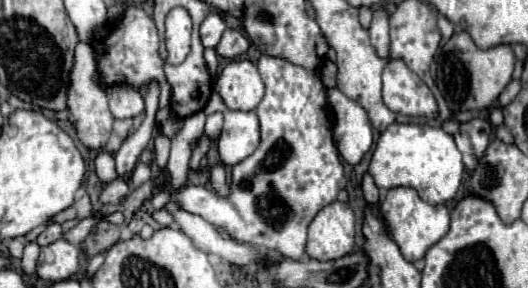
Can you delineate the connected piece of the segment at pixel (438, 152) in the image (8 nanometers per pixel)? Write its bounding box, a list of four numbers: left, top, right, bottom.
[368,123,464,203]

